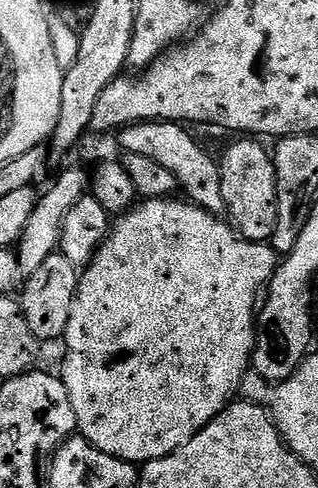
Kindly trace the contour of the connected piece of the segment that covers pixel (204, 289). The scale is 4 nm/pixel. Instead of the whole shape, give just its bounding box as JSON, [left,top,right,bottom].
[59,198,279,465]

